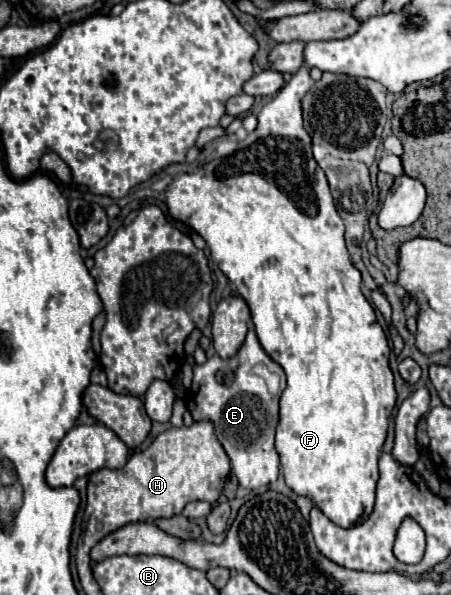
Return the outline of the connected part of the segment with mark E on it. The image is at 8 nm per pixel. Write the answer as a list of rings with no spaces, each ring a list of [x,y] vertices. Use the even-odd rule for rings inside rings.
[[[246,340],[246,344],[236,356],[222,360],[218,354],[214,354],[204,364],[196,364],[194,358],[188,356],[194,368],[194,378],[186,404],[196,422],[200,420],[214,422],[216,436],[232,462],[232,472],[236,474],[240,486],[256,490],[260,486],[272,484],[278,478],[278,456],[276,450],[272,448],[272,440],[278,424],[280,396],[270,394],[266,382],[250,372],[252,370],[252,360],[248,354],[250,346],[256,346],[256,342]],[[230,372],[234,372],[234,378],[228,378]]]

